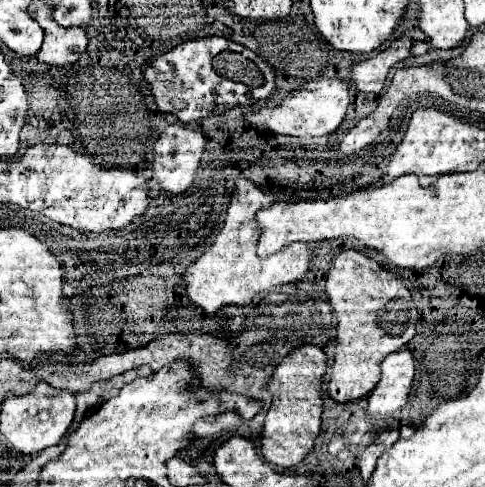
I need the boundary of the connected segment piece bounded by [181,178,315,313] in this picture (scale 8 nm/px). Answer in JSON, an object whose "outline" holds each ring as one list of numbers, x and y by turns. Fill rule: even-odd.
{"outline":[[245,178,237,180,227,210,227,222,219,230,215,242,201,254,201,258,195,260,197,264,189,264,185,274,181,276,183,290,189,296,189,300,201,306,206,313,216,313,229,304,237,306,251,304,255,294,271,292,281,284,301,280,309,272,311,256,315,255,313,245,294,243,267,258,259,258,255,252,255,242,257,242,255,212,259,208,265,208,273,200,279,200,279,196,261,192,253,182]]}

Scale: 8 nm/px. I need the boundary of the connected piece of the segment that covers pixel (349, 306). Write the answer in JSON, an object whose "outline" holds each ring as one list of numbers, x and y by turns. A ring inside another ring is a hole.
{"outline":[[341,250,333,256,331,268,325,272,325,292,337,318,329,396,337,402,357,400,375,388,379,362,415,336,417,310,411,292,391,272,357,250]]}

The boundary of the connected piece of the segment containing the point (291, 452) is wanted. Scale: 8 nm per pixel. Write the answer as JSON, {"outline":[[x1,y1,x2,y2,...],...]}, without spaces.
{"outline":[[305,344,289,350,267,384,273,404,267,410,261,434,261,454,267,462,281,468,291,468,303,460,321,430,321,382,325,374,327,356,317,346]]}

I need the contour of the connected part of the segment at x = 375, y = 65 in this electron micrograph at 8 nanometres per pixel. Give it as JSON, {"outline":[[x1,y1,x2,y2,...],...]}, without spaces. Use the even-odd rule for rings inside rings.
{"outline":[[417,28,407,30,401,38,393,40,393,44,379,52,373,58,367,58,363,62,355,62,349,72,351,72,351,84,359,90,359,92,381,92,385,78,389,74,389,68,395,66,397,62,401,62,403,58,409,56,411,44,413,40,423,40,425,36,421,36,421,32,417,32]]}

